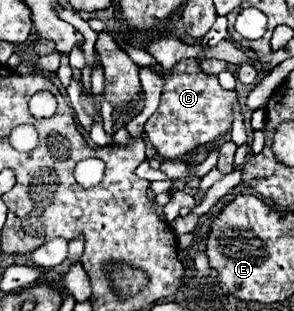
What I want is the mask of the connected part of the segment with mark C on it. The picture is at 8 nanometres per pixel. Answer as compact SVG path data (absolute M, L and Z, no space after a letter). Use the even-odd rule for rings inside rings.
M182 59L165 74L161 104L147 120L145 134L163 160L181 160L197 146L213 142L217 136L231 130L233 104L237 102L235 90L223 90L217 76L199 72L197 60Z

